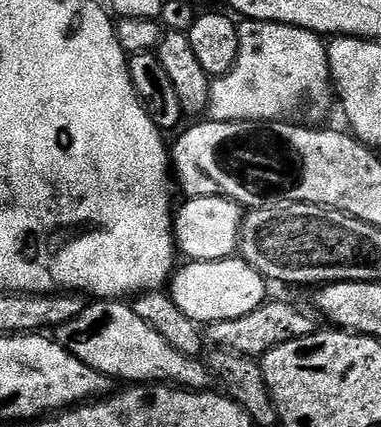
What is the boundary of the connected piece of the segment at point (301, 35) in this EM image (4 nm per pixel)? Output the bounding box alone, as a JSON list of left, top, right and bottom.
[208,20,332,121]

